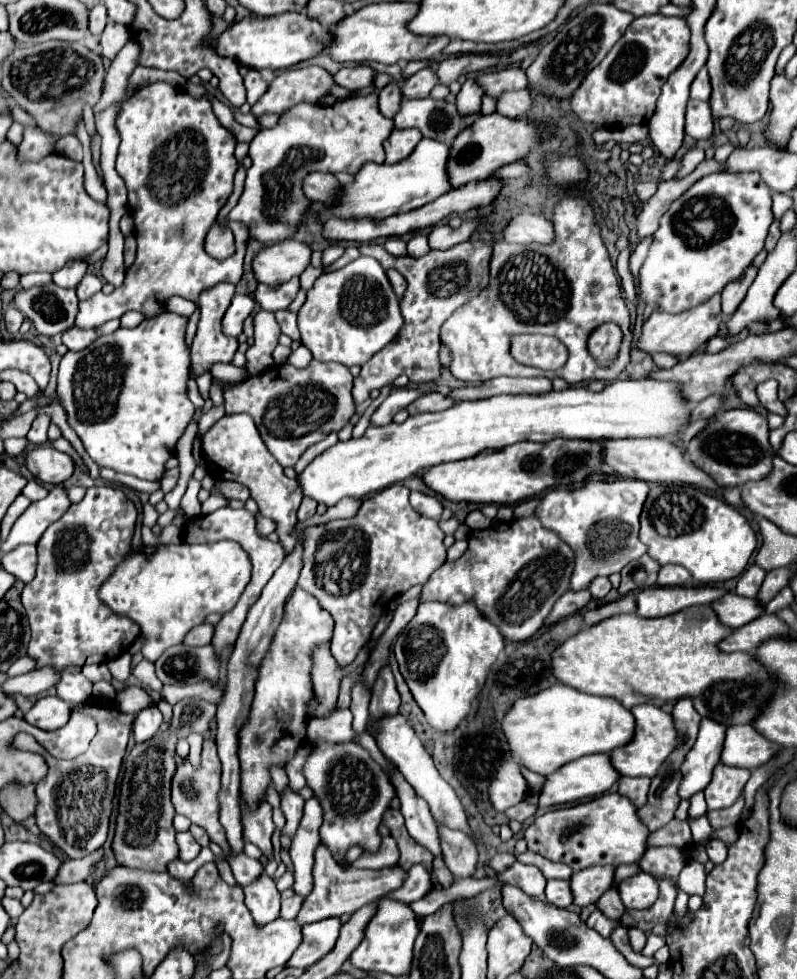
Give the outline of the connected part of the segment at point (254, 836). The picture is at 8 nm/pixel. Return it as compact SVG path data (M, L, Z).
M240 802L240 804L242 804L242 826L244 826L244 834L248 834L248 840L254 846L258 846L264 852L264 856L268 858L264 874L268 874L272 878L278 867L276 860L274 860L274 852L272 852L272 842L270 842L270 834L274 832L272 806L268 802L262 802L256 812L250 812L244 806L244 802Z

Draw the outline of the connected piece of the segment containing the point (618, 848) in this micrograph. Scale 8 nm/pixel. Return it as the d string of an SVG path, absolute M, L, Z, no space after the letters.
M608 792L590 802L544 812L524 830L524 840L528 850L550 858L552 862L568 864L574 872L578 872L590 866L620 866L638 862L648 848L648 834L650 832L642 826L636 814L636 806L622 794Z

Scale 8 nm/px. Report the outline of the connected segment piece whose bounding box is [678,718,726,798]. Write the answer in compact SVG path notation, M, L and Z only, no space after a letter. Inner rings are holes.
M702 718L700 732L694 748L686 754L682 764L682 784L680 784L680 798L690 798L692 794L704 790L712 778L712 770L720 760L722 744L724 744L726 726L714 722L710 718Z

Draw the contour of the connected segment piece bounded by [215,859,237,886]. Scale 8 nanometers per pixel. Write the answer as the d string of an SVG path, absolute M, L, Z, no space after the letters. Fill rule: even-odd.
M216 859L215 863L217 865L221 878L231 886L237 885L228 862L226 860Z

